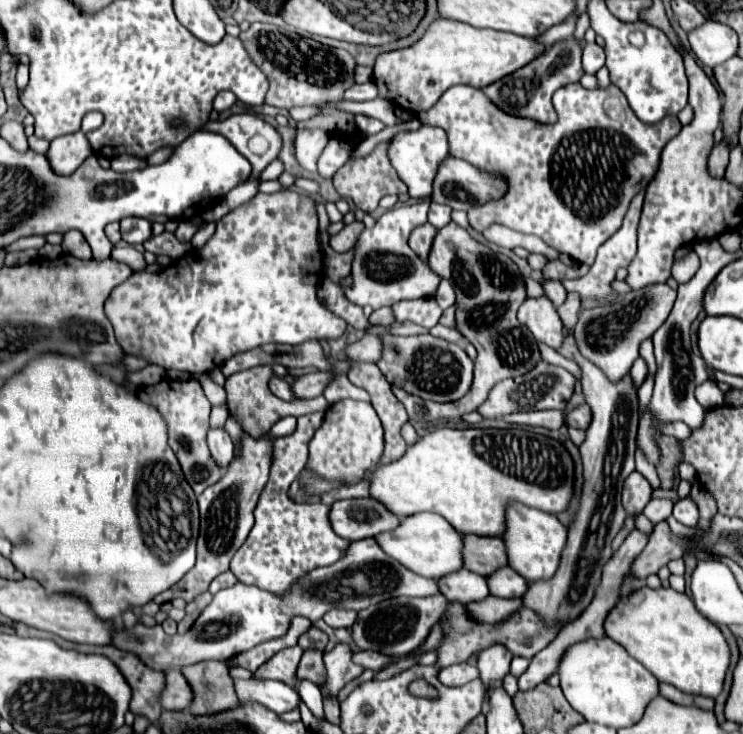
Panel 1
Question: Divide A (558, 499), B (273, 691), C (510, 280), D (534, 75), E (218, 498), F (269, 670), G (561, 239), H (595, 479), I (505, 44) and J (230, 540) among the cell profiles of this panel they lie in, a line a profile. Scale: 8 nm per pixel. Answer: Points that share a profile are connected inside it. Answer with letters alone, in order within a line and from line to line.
A
B
C
D
E J
F
G
H
I

